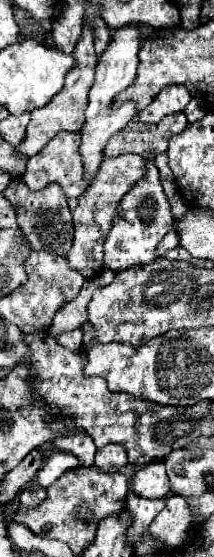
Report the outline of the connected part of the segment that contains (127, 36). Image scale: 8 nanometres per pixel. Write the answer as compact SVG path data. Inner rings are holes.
M130 25L130 27L116 29L108 47L98 57L96 79L94 79L94 85L90 89L90 101L88 101L88 107L86 107L86 123L82 127L82 145L80 145L80 153L82 153L82 159L84 159L84 167L86 167L84 177L86 177L88 183L92 183L92 179L98 173L98 167L104 159L106 141L114 133L124 129L124 125L128 125L136 115L134 105L130 101L120 105L118 109L112 109L112 101L120 91L124 91L128 85L132 85L132 79L136 79L138 51L140 51L140 29L136 25Z

